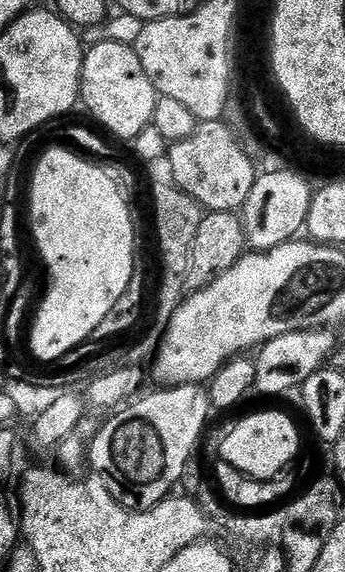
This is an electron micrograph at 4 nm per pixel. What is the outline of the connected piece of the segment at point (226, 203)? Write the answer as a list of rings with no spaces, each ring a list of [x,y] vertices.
[[[204,121],[196,132],[182,141],[171,144],[166,151],[168,167],[172,170],[171,182],[190,197],[200,202],[205,212],[239,212],[250,189],[254,189],[258,170],[238,143],[224,121]]]

